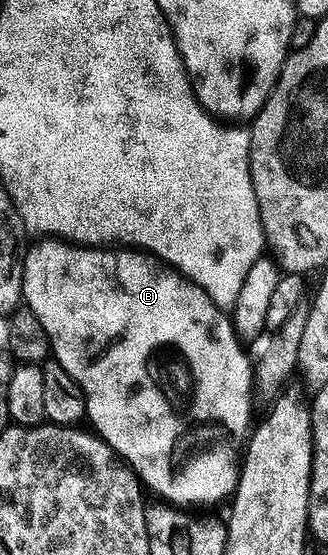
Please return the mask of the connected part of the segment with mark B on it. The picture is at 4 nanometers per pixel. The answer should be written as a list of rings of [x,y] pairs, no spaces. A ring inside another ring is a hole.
[[[46,236],[34,247],[31,245],[24,254],[24,304],[36,314],[41,327],[50,341],[50,351],[53,361],[58,362],[82,385],[86,394],[86,418],[89,425],[97,432],[103,442],[117,452],[119,458],[138,476],[147,491],[155,490],[158,498],[173,504],[178,508],[193,507],[193,502],[218,502],[221,498],[229,499],[238,488],[240,473],[236,463],[240,451],[248,438],[250,426],[250,398],[252,399],[252,358],[242,351],[243,343],[234,333],[234,323],[228,317],[227,311],[220,309],[203,290],[173,266],[169,266],[160,258],[141,248],[99,248],[83,246],[70,240],[59,240],[54,236]],[[190,422],[210,422],[202,426],[191,438],[186,438],[186,429]],[[210,446],[210,474],[178,474],[182,470],[182,458],[193,450],[206,450]]]

